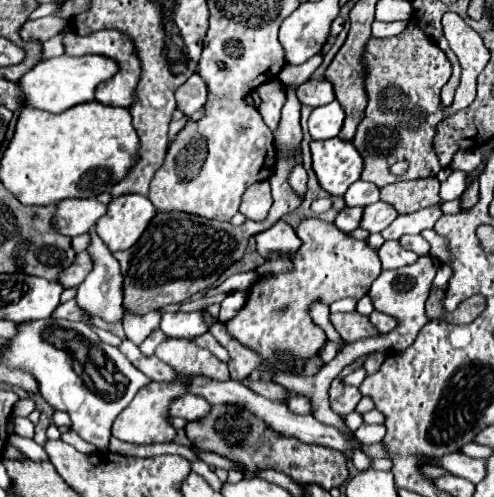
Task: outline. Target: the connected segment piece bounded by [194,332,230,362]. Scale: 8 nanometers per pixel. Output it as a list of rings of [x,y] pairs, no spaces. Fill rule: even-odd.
[[[206,332],[202,338],[196,338],[194,340],[198,346],[202,346],[202,348],[206,348],[206,350],[210,350],[218,360],[222,360],[222,362],[228,362],[230,360],[230,354],[228,354],[228,350],[210,334],[210,332]]]

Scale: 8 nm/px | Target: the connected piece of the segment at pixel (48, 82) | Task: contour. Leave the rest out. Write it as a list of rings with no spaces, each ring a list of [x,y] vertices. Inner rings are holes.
[[[62,54],[56,60],[42,60],[36,68],[32,68],[28,74],[24,74],[18,84],[22,88],[22,100],[26,106],[48,110],[48,112],[64,112],[66,108],[94,100],[96,86],[110,80],[118,70],[120,70],[118,62],[108,56]]]

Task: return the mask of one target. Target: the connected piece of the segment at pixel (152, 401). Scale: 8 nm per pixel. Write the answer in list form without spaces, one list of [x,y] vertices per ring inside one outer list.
[[[150,382],[144,386],[134,400],[120,412],[120,416],[114,420],[112,426],[112,436],[130,442],[130,444],[156,444],[156,442],[172,442],[176,436],[176,430],[168,424],[168,404],[186,392],[186,384],[180,382]]]

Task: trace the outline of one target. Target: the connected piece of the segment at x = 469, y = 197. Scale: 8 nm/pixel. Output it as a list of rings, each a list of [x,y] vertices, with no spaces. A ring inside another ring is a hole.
[[[478,180],[472,182],[472,186],[464,192],[464,196],[462,196],[462,208],[472,208],[476,204],[476,200],[478,200]]]

